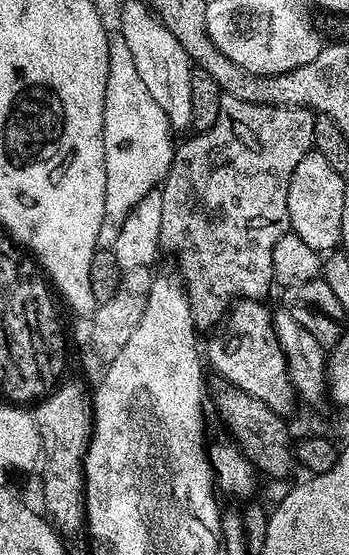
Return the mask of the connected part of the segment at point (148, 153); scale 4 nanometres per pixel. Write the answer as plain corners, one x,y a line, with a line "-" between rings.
118,32
108,35
108,79
102,136
106,152
106,208
96,245
101,250
111,250
114,240
118,240
118,232
122,232
126,216
134,212
134,204
138,204
146,192
163,183
174,157
174,131
170,120
166,112
158,108
146,84
142,84
142,76
138,76
138,68
134,68
134,56
130,56
130,48
126,48
126,40

